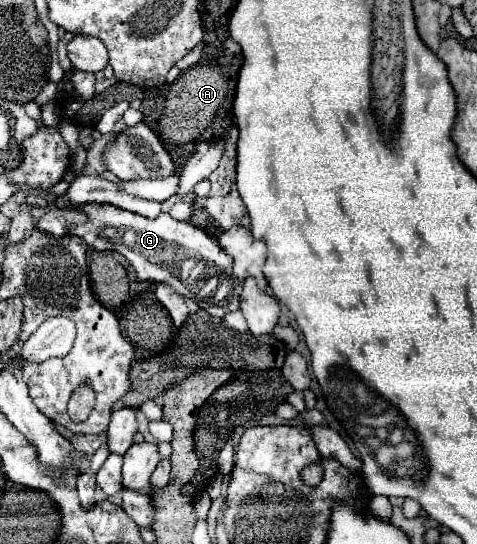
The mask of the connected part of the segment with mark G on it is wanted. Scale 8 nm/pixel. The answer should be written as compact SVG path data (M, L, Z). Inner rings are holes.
M95 202L79 206L87 214L87 222L81 226L71 226L73 236L83 238L95 250L115 250L123 254L135 268L141 282L155 280L167 282L181 296L193 300L197 306L205 308L211 316L223 318L239 308L241 282L233 276L233 258L223 252L205 230L171 218L169 214L159 214L157 218L145 218L115 206L101 206Z

